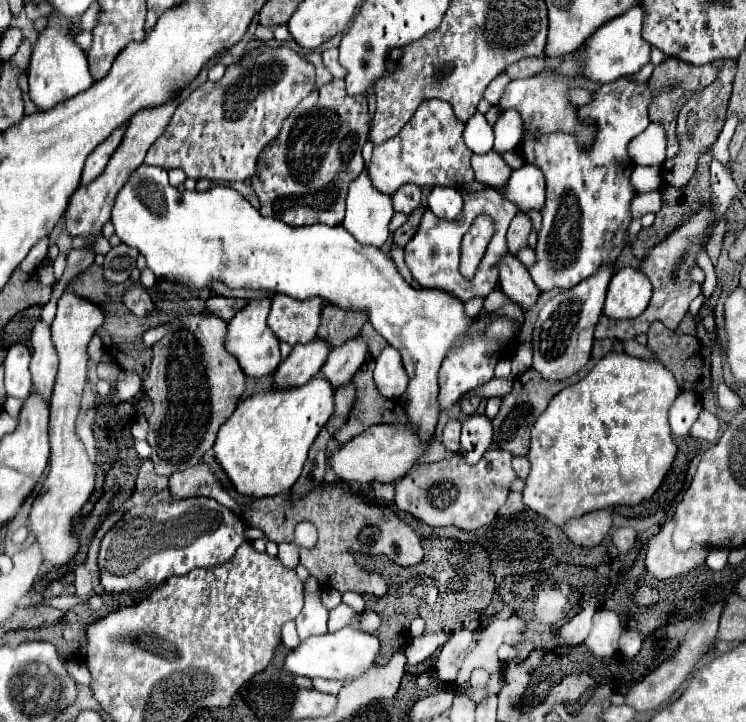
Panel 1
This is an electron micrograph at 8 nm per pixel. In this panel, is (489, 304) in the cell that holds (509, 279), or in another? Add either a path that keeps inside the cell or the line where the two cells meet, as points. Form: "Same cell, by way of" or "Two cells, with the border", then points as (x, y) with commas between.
Two cells, with the border (498, 287), (506, 295), (508, 295), (510, 299), (513, 299), (516, 303), (519, 303), (519, 305)

